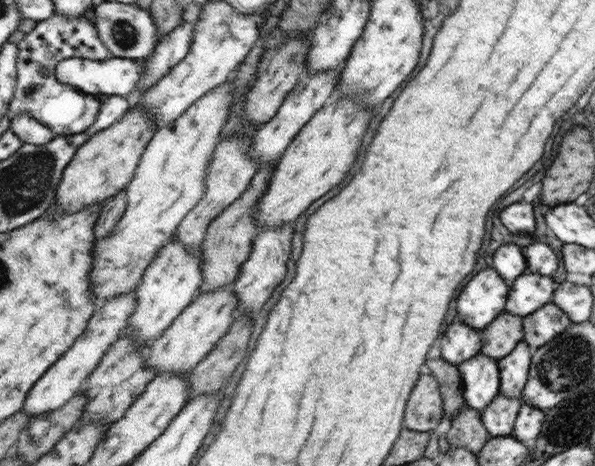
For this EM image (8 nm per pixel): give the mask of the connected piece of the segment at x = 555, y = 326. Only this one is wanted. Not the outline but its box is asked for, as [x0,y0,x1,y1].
[521,302,568,351]

